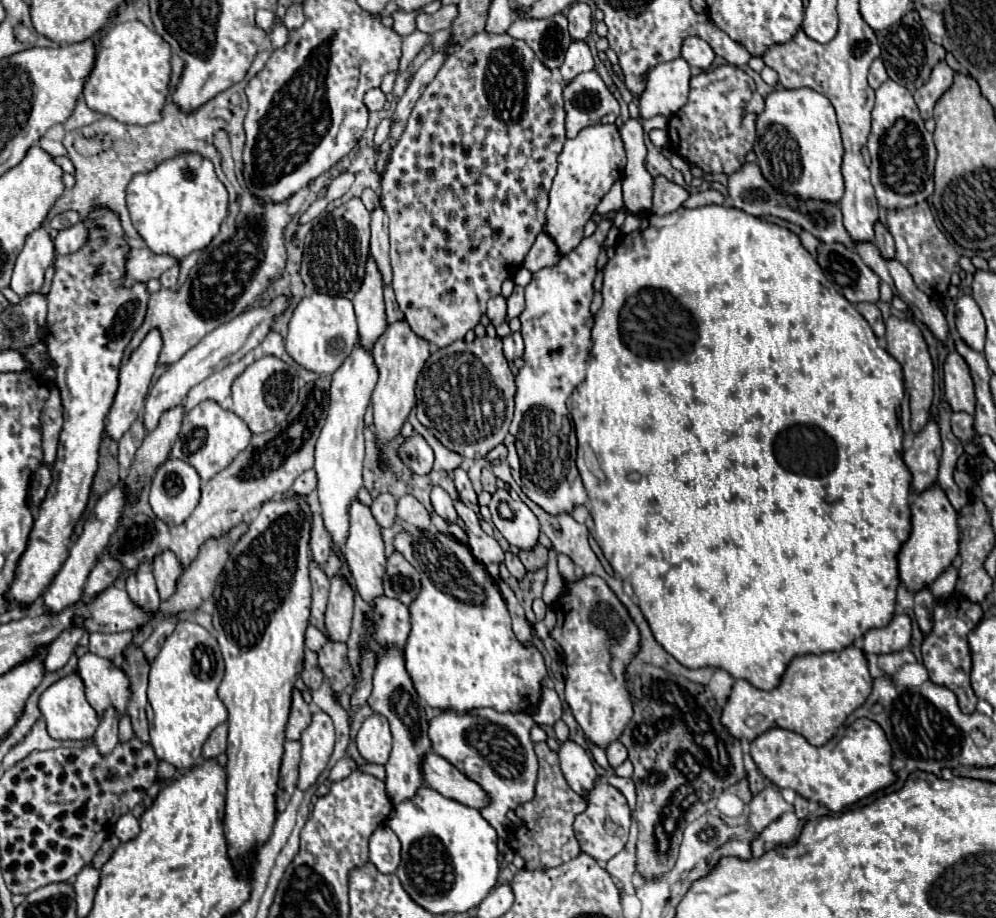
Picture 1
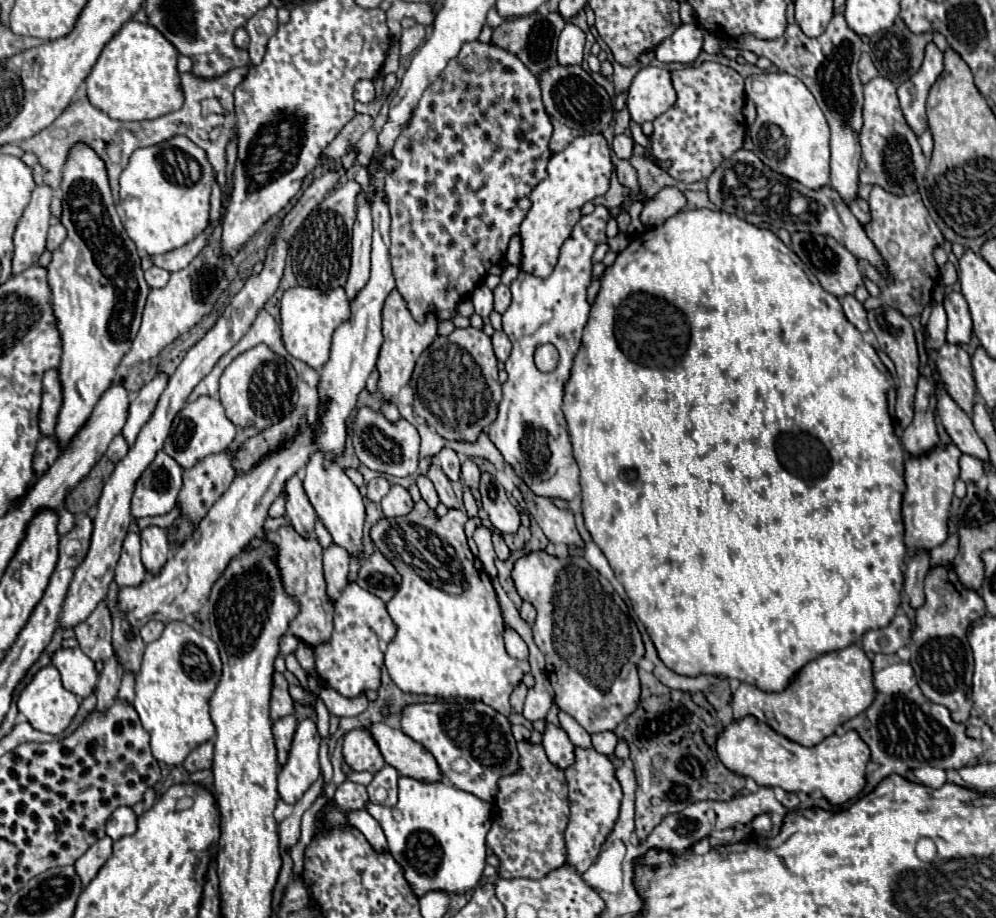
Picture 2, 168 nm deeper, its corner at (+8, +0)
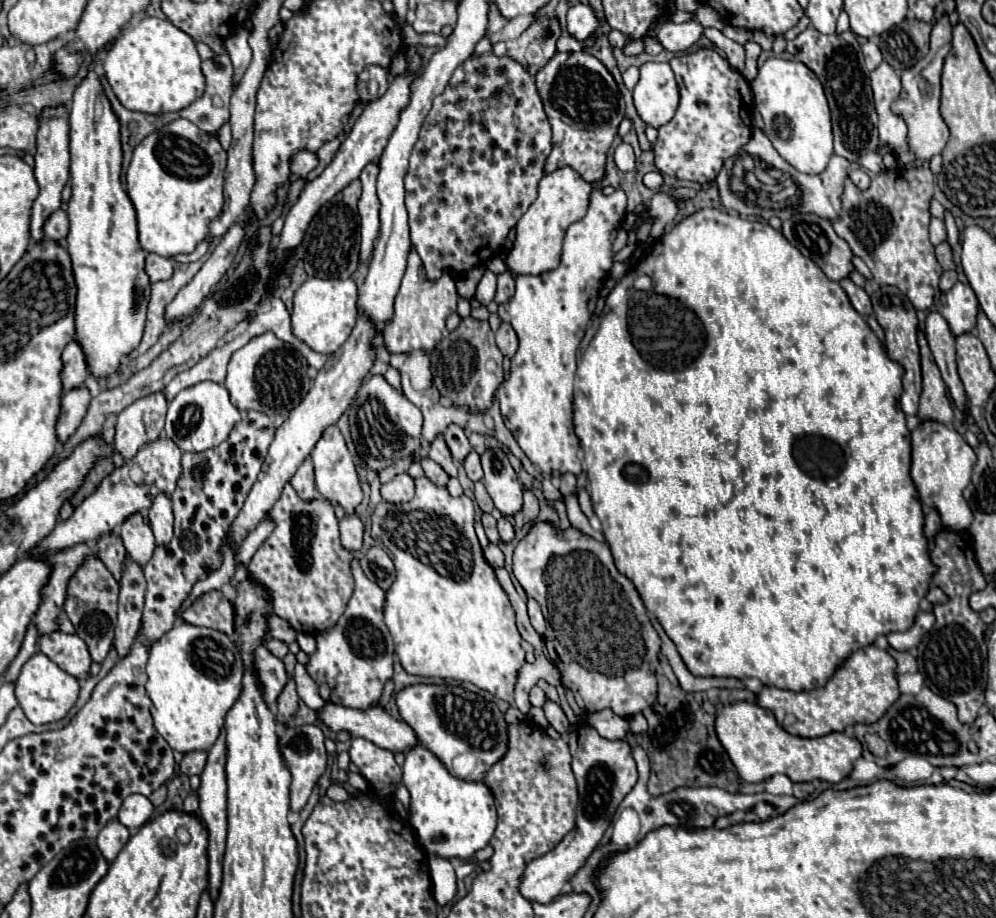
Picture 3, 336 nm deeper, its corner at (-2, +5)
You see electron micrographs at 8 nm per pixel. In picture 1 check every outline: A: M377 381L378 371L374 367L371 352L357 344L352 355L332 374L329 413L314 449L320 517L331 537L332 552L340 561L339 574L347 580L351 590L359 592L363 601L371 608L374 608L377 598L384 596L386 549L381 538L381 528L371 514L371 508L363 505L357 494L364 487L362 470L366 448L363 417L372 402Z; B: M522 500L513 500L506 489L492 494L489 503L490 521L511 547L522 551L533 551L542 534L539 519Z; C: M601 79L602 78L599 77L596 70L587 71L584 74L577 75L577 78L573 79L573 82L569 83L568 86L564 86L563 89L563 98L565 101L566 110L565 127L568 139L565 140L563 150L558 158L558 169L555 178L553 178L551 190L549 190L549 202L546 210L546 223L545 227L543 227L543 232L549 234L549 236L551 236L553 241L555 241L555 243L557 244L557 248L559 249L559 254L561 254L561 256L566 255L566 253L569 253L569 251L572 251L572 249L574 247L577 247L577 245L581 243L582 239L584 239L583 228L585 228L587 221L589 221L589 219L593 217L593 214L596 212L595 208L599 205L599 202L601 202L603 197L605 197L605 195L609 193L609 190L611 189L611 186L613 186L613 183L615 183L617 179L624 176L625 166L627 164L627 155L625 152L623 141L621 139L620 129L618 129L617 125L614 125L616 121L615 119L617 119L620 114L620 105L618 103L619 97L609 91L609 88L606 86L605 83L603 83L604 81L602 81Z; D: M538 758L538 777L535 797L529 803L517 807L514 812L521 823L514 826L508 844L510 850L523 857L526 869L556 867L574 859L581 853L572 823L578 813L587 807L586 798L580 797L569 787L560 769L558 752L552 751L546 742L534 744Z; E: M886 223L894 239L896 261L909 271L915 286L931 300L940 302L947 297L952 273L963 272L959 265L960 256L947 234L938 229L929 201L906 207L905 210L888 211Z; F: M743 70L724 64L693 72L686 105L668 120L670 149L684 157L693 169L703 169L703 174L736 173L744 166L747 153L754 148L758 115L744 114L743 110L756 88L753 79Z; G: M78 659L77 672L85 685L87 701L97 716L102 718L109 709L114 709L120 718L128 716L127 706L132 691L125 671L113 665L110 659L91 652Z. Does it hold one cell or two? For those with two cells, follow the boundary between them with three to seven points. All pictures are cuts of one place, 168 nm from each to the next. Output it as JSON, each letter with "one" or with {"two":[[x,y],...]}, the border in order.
{"A":{"two":[[357,500],[349,507],[348,534],[342,546],[343,556],[350,570],[356,590]]},"B":"one","C":{"two":[[613,124],[590,124],[584,126],[575,135],[568,138]]},"D":"one","E":"one","F":"one","G":"one"}

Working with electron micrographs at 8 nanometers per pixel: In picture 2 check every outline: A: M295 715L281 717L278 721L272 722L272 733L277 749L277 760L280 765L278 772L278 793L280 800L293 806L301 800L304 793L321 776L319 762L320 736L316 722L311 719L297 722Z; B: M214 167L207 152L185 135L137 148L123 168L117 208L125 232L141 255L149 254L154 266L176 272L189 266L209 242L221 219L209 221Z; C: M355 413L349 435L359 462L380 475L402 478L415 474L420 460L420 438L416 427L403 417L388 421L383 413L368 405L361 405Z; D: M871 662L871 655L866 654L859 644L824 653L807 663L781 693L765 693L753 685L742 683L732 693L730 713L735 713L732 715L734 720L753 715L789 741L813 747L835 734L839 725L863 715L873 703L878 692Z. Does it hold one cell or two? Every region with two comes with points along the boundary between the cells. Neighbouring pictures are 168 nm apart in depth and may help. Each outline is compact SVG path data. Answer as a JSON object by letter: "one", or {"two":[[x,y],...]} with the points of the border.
{"A":{"two":[[298,722],[294,729],[288,755],[282,767]]},"B":{"two":[[209,221],[190,242],[178,248],[151,256]]},"C":"one","D":"one"}

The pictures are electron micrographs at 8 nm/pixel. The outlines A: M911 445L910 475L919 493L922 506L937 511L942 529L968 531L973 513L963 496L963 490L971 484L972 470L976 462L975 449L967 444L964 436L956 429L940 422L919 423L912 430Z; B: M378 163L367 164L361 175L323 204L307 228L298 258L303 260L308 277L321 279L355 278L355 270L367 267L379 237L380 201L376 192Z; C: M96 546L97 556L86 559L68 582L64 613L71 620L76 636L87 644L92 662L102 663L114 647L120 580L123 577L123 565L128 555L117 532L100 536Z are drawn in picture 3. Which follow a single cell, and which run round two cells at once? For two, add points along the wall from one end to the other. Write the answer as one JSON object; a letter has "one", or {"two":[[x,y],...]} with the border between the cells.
{"A":"one","B":{"two":[[357,179],[361,182],[361,192],[357,203],[360,267]]},"C":{"two":[[97,555],[110,571],[110,574],[119,583]]}}

